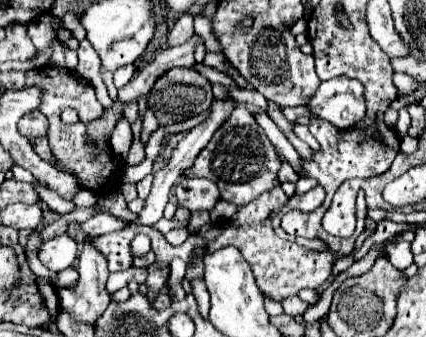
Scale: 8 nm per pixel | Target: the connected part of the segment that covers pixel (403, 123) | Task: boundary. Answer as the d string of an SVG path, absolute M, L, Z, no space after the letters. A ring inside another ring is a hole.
M402 108L398 114L400 114L400 118L398 118L398 124L396 124L396 132L398 132L400 138L404 138L408 134L408 128L410 128L410 114L408 114L406 108Z

